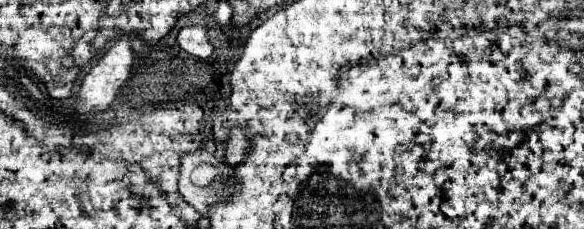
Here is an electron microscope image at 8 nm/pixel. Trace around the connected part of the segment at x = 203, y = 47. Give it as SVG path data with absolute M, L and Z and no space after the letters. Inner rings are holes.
M187 25L187 27L181 27L177 41L179 41L181 49L185 49L189 55L207 59L213 53L213 47L207 39L207 31L209 31L207 25Z

